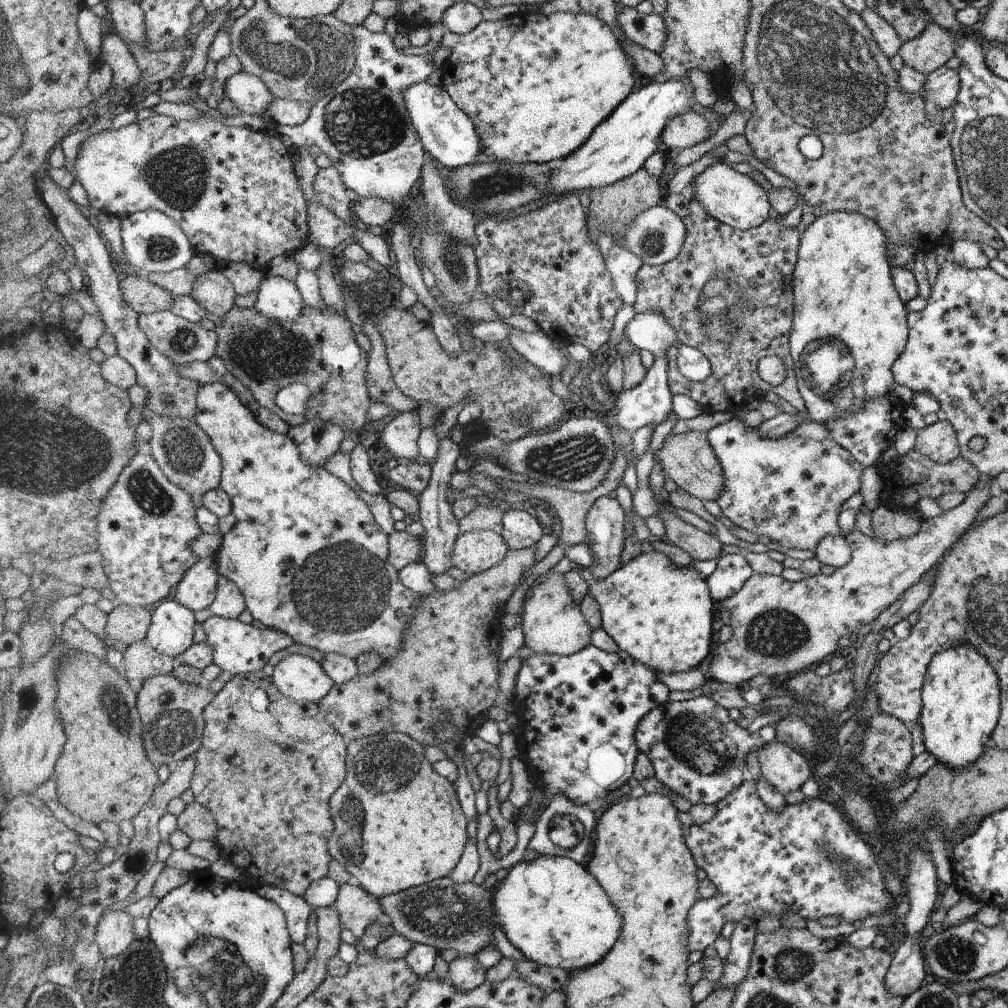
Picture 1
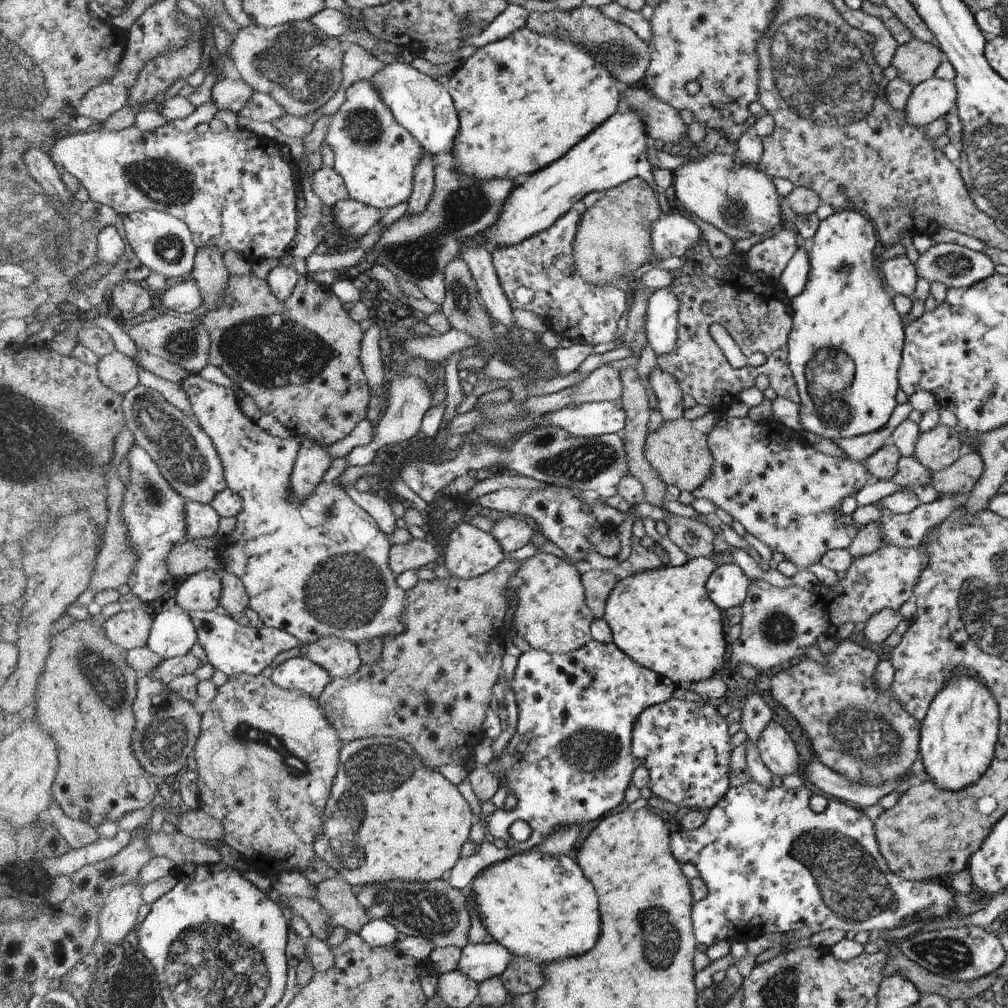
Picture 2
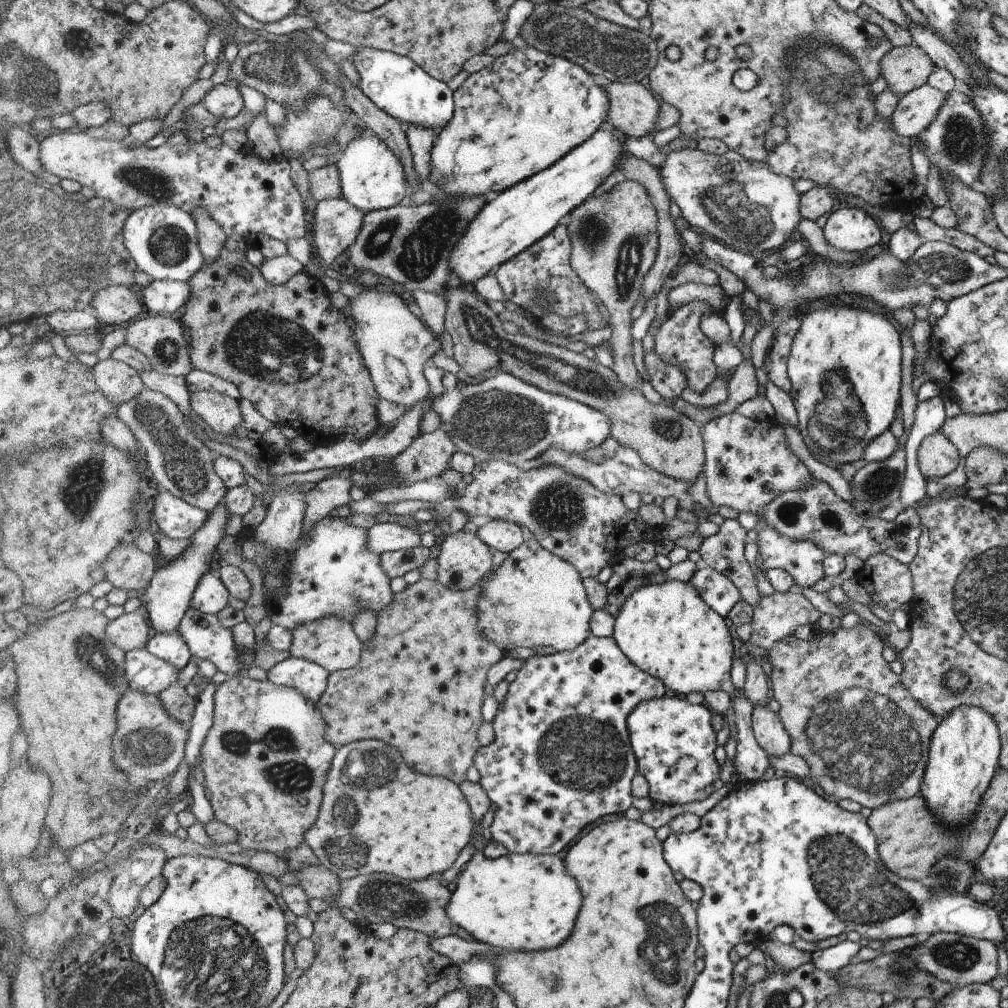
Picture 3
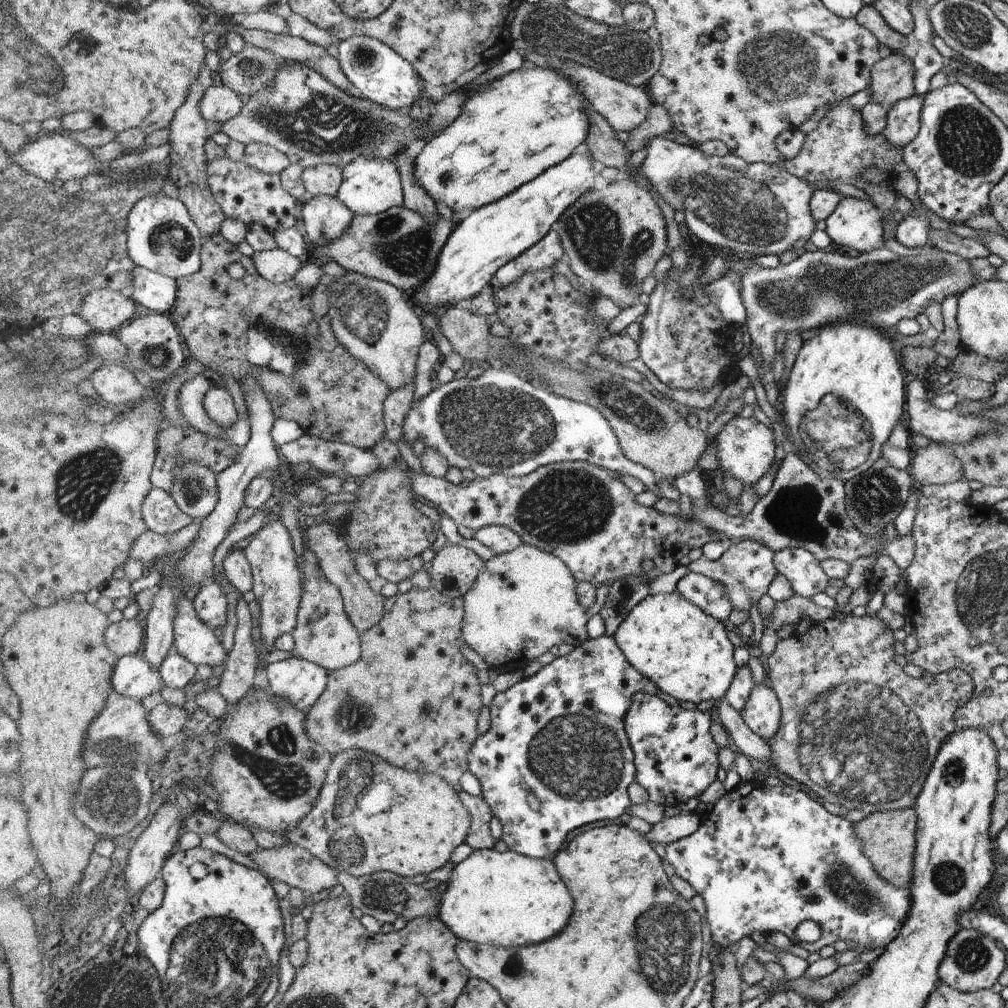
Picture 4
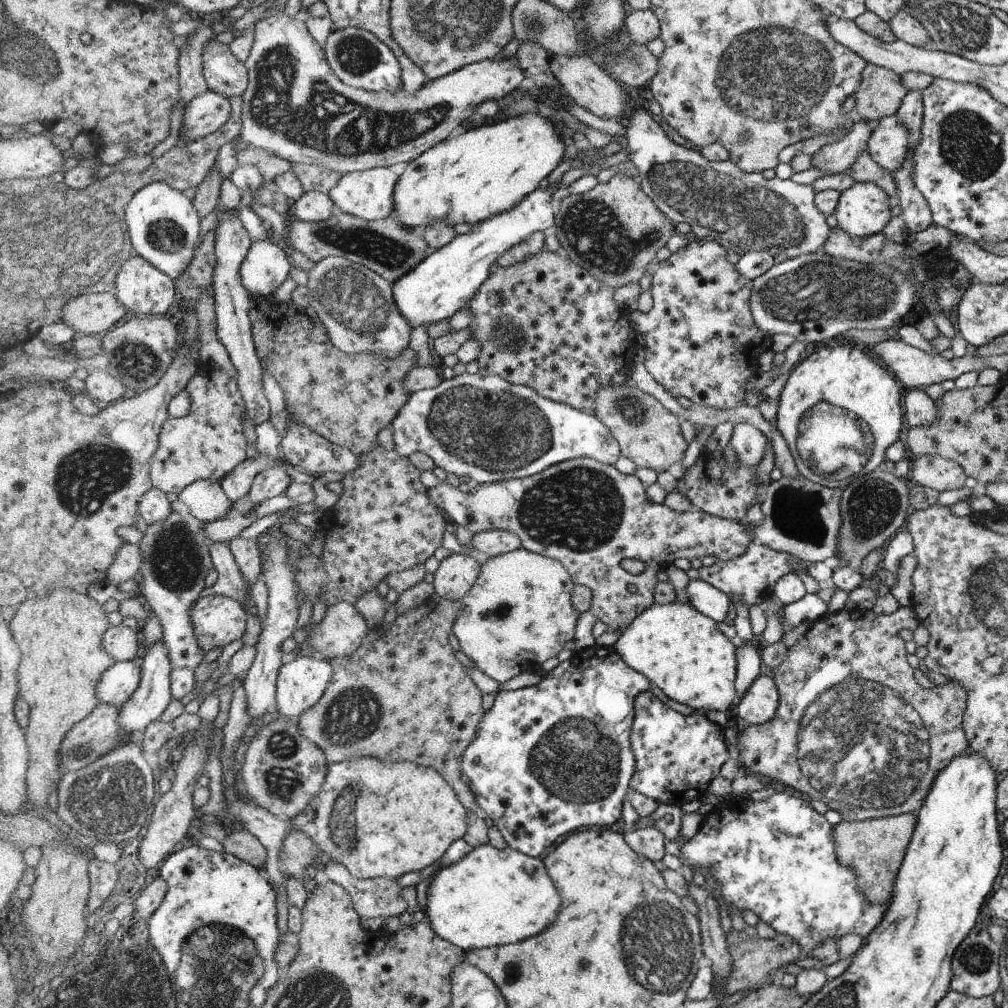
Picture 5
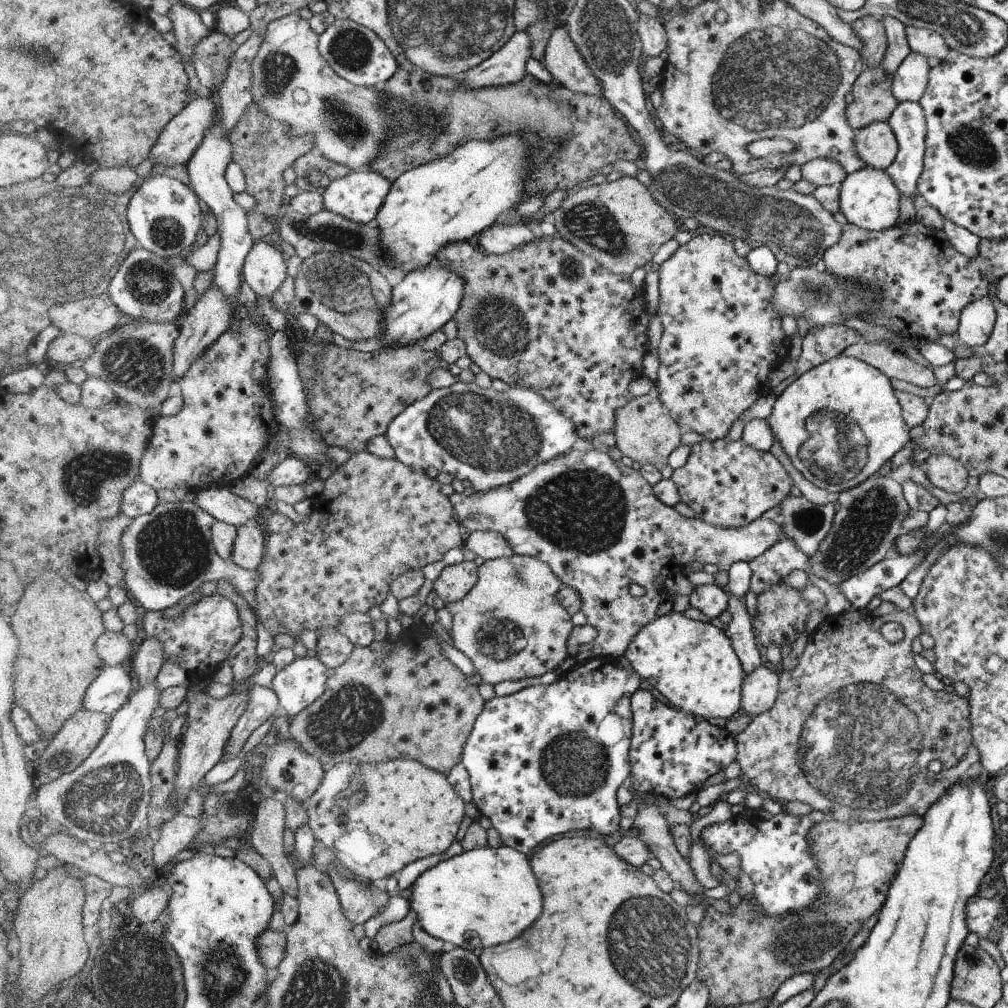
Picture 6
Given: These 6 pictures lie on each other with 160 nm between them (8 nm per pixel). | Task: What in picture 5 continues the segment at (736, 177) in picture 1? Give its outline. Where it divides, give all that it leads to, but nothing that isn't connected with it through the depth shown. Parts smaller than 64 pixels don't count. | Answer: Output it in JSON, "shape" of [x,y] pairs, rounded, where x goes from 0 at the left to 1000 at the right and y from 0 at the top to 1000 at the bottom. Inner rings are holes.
{"shape":[[[635,99],[628,109],[625,122],[621,126],[618,143],[623,146],[624,158],[632,165],[636,185],[667,220],[681,221],[694,237],[711,238],[733,246],[737,252],[742,249],[778,250],[784,257],[797,252],[810,250],[824,232],[817,211],[810,204],[809,188],[806,184],[795,184],[785,178],[758,177],[756,172],[738,171],[726,160],[706,160],[698,157],[695,150],[679,147],[663,137],[654,120],[643,110]]]}

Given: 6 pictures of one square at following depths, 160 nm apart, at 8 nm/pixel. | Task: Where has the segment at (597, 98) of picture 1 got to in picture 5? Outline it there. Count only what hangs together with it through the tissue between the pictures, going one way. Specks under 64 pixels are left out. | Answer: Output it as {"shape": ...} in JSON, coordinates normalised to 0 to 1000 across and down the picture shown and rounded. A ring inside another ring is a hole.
{"shape":[[[522,112],[464,129],[459,126],[405,162],[392,185],[391,208],[404,228],[418,229],[423,223],[430,221],[470,224],[514,204],[520,195],[540,183],[543,175],[558,161],[560,155],[562,143],[554,127],[542,115],[532,112]]]}

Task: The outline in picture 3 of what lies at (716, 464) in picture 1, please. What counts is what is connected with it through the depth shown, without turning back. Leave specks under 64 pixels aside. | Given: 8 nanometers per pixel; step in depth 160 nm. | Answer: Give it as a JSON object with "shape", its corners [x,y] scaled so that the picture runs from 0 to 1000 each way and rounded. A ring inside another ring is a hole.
{"shape":[[[450,270],[443,282],[441,298],[441,325],[450,339],[449,355],[466,374],[492,365],[542,389],[556,391],[598,408],[608,420],[606,434],[617,442],[631,446],[638,459],[659,472],[688,480],[698,462],[698,438],[688,417],[669,409],[669,405],[659,399],[646,401],[636,387],[618,383],[607,366],[581,355],[579,350],[566,349],[519,329],[503,331],[497,324],[495,313],[467,285],[458,282]]]}

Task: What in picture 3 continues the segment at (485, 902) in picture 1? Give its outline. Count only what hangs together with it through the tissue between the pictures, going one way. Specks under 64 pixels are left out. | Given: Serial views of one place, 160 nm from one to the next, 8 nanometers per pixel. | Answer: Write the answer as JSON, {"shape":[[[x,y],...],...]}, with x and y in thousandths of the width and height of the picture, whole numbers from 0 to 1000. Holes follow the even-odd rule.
{"shape":[[[370,866],[336,875],[337,887],[333,893],[335,901],[350,903],[355,910],[365,913],[367,917],[386,916],[393,919],[394,923],[419,925],[428,932],[444,930],[452,925],[451,916],[443,905],[449,885],[442,881],[440,874],[431,871],[403,874],[387,867]]]}

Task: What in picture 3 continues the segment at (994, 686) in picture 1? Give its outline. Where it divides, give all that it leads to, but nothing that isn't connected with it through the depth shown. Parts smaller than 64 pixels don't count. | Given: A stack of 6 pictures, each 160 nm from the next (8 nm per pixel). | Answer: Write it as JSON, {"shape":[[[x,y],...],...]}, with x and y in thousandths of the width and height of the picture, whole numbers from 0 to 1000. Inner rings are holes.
{"shape":[[[948,700],[939,712],[932,713],[932,721],[924,732],[923,751],[912,789],[920,794],[921,802],[925,808],[929,808],[929,812],[933,812],[933,815],[937,815],[937,819],[944,819],[948,823],[948,819],[957,819],[967,811],[972,796],[975,796],[986,774],[990,748],[994,747],[990,722],[986,710],[972,700]]]}

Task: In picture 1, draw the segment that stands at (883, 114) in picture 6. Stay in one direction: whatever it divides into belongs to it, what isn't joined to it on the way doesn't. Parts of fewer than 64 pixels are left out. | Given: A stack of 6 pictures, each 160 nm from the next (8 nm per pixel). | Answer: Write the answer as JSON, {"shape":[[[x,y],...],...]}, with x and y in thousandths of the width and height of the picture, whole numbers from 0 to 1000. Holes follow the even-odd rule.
{"shape":[[[923,22],[913,36],[896,44],[892,54],[898,65],[921,74],[947,57],[950,46],[951,43],[944,32]]]}

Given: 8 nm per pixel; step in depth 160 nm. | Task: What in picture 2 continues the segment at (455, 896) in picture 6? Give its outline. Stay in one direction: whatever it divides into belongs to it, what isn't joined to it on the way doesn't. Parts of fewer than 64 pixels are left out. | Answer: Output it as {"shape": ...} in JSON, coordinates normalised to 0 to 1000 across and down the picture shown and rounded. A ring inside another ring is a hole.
{"shape":[[[528,843],[521,846],[499,847],[492,856],[478,862],[462,883],[469,884],[472,903],[478,919],[489,933],[501,938],[509,948],[523,948],[533,957],[558,953],[578,947],[589,940],[596,927],[597,911],[590,880],[576,859],[564,848],[547,848]]]}

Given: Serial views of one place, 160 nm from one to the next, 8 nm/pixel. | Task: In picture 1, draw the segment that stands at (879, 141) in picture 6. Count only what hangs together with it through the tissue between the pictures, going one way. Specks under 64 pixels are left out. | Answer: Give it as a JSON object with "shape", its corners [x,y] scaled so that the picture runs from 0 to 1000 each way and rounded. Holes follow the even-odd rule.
{"shape":[[[935,65],[932,69],[922,72],[914,90],[914,96],[921,107],[938,109],[950,99],[954,79],[950,68]]]}

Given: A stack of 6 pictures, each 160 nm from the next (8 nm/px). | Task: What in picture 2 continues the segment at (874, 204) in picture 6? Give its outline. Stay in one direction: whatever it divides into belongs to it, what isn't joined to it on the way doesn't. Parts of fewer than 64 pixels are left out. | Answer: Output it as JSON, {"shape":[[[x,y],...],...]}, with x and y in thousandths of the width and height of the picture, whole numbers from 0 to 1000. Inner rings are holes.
{"shape":[[[836,208],[828,210],[816,219],[806,236],[803,245],[804,259],[804,278],[800,281],[798,288],[786,297],[785,311],[787,313],[786,327],[782,334],[782,359],[786,373],[789,375],[791,386],[795,395],[793,410],[797,426],[802,429],[808,429],[812,433],[823,435],[826,438],[833,436],[858,432],[859,430],[867,430],[876,425],[884,415],[884,411],[890,405],[889,389],[891,389],[891,376],[889,369],[892,369],[893,351],[896,351],[896,343],[899,341],[897,337],[897,323],[895,323],[895,315],[892,309],[889,308],[886,298],[886,291],[877,283],[871,274],[871,270],[867,266],[867,253],[870,250],[869,231],[867,230],[867,221],[864,217],[857,216],[855,211],[848,208]]]}

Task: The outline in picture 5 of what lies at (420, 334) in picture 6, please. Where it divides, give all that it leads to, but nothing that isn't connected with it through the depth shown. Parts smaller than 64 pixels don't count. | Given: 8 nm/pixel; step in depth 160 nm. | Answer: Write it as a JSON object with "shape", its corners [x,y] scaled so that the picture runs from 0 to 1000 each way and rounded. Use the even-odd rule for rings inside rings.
{"shape":[[[556,181],[549,188],[540,187],[540,183],[538,183],[530,190],[520,195],[519,199],[508,208],[490,213],[488,216],[474,221],[472,228],[469,226],[465,232],[452,233],[452,236],[446,242],[436,246],[423,258],[416,260],[412,267],[393,277],[390,280],[392,300],[401,315],[408,319],[411,324],[424,324],[425,322],[432,322],[440,316],[446,316],[454,308],[463,306],[467,296],[471,294],[479,280],[486,275],[494,256],[514,243],[515,240],[522,239],[528,232],[550,224],[553,202],[548,199],[548,192],[556,186]]]}

